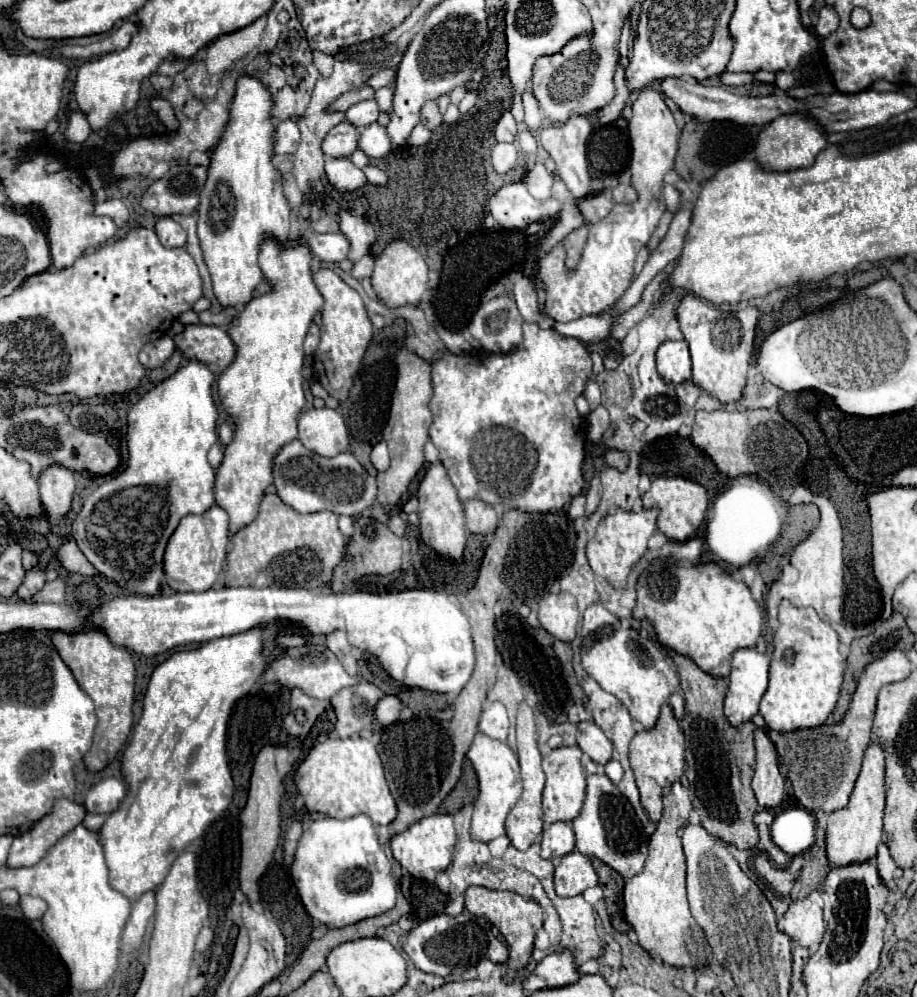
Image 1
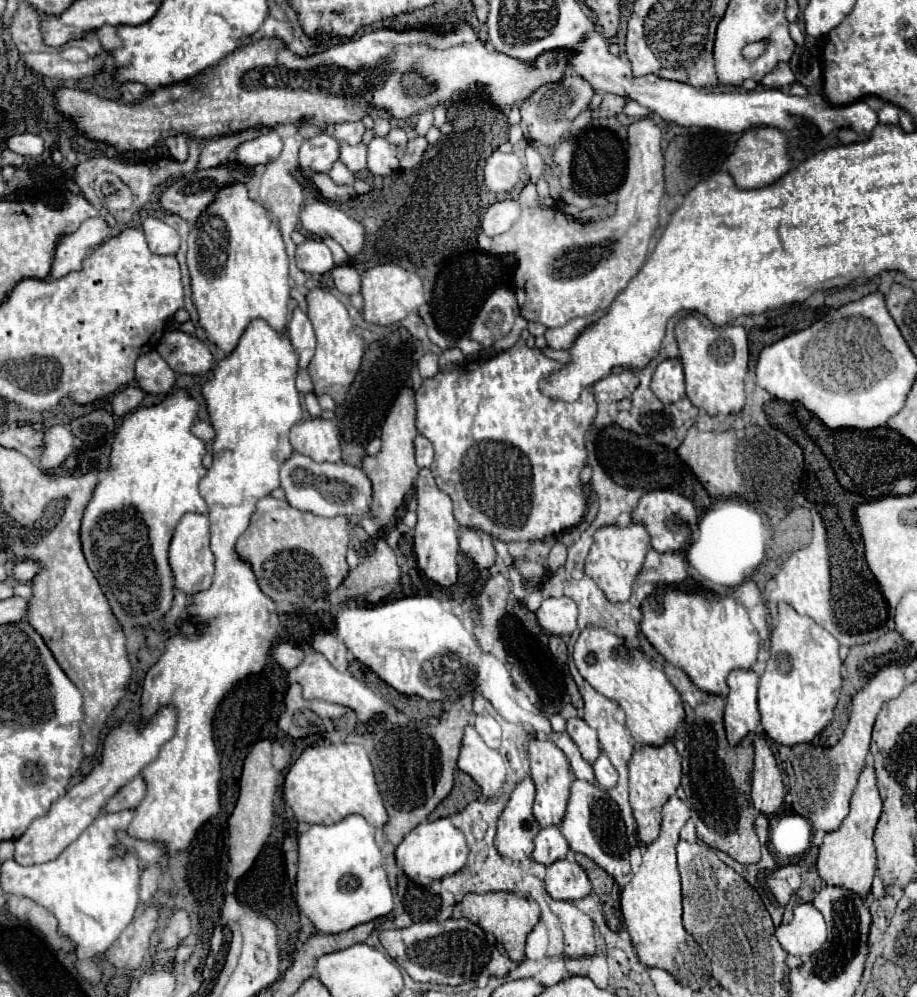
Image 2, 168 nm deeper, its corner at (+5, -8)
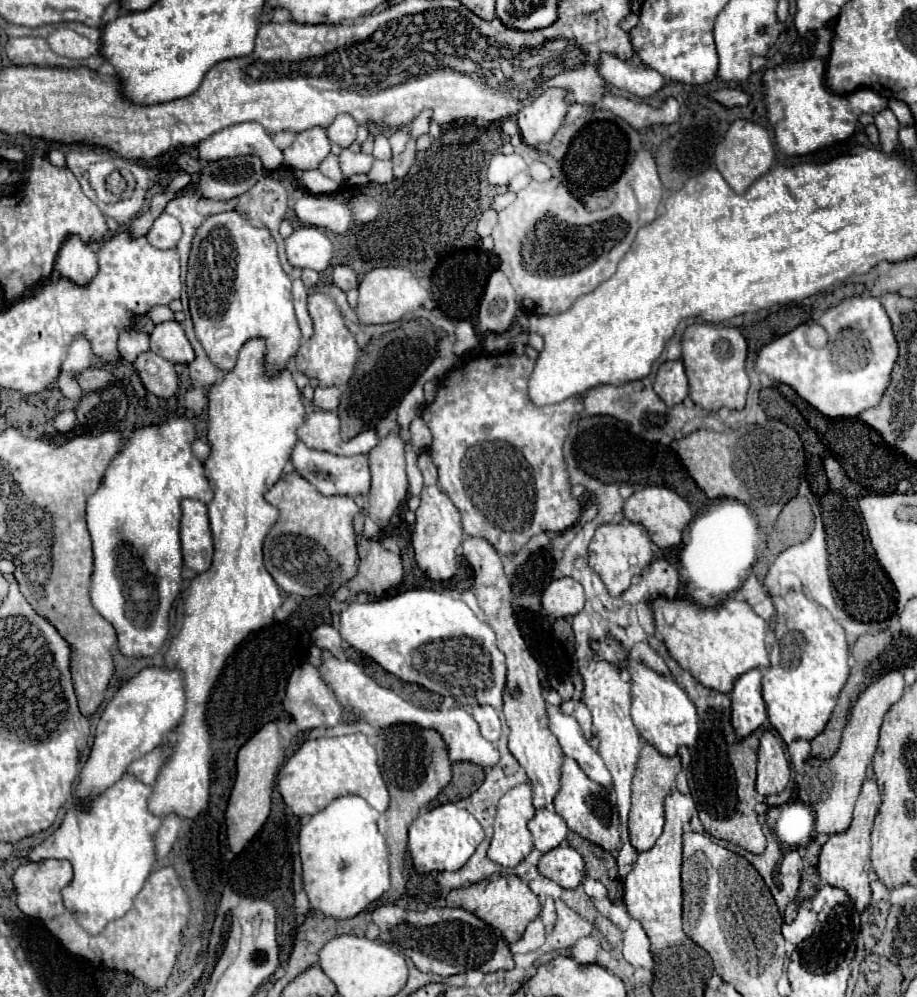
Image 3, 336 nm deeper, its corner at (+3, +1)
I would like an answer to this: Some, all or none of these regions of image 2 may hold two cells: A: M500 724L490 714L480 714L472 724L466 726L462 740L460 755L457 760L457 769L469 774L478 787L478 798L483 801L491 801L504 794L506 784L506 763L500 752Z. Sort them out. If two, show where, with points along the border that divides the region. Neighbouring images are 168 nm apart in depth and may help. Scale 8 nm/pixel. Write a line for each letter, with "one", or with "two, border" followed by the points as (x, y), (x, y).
A: two, border (472, 724), (475, 731), (491, 747), (497, 749)

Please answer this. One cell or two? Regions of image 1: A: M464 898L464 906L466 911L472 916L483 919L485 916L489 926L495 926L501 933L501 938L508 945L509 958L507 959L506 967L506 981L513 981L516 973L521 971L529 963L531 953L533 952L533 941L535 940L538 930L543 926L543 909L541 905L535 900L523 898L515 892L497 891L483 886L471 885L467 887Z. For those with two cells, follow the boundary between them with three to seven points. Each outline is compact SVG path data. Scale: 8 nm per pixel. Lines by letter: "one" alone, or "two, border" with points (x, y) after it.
A: one

